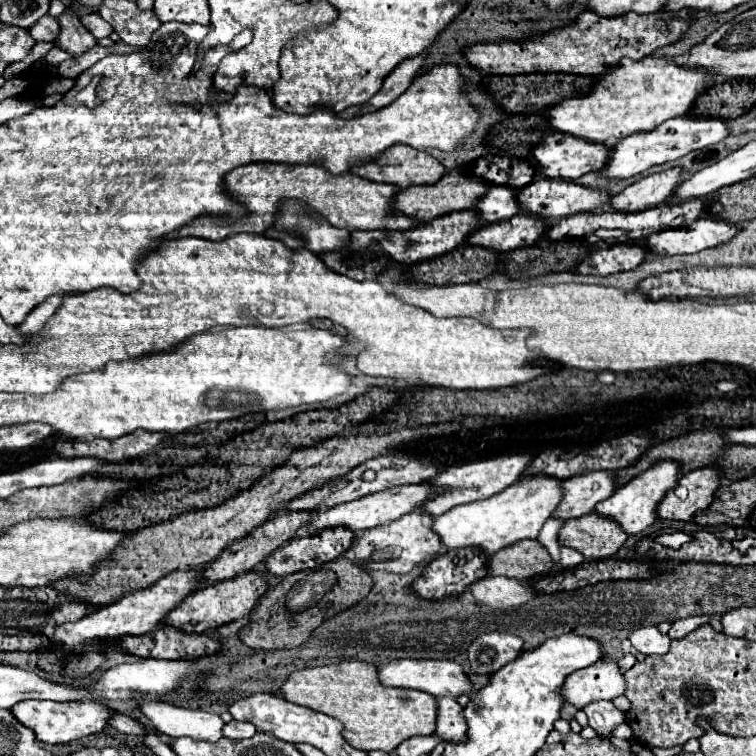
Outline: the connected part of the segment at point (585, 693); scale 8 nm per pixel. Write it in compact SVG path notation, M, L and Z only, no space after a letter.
M601 659L595 665L589 665L577 673L571 673L561 693L569 703L583 709L585 705L599 699L613 701L615 697L625 695L625 689L627 689L627 683L617 661Z

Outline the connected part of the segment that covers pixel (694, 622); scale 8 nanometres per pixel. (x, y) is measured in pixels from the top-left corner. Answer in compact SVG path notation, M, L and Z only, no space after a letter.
M701 615L701 617L685 617L681 621L675 621L671 625L671 631L669 631L669 637L671 639L681 639L685 635L689 635L693 629L697 629L699 625L703 623L709 623L709 617L707 615Z

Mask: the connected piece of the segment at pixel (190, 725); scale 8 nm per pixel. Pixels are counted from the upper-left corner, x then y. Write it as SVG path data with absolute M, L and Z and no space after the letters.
M145 701L141 705L143 715L153 723L155 731L169 737L193 737L203 741L217 741L223 733L223 719L201 709L183 709L171 703Z

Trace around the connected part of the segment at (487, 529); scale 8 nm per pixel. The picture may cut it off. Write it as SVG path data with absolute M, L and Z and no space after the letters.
M525 475L509 489L489 499L451 507L447 513L435 517L433 531L441 537L443 545L449 551L477 545L485 551L485 555L493 555L495 551L521 539L537 539L541 525L555 513L557 505L563 499L561 483L561 479L549 475Z

